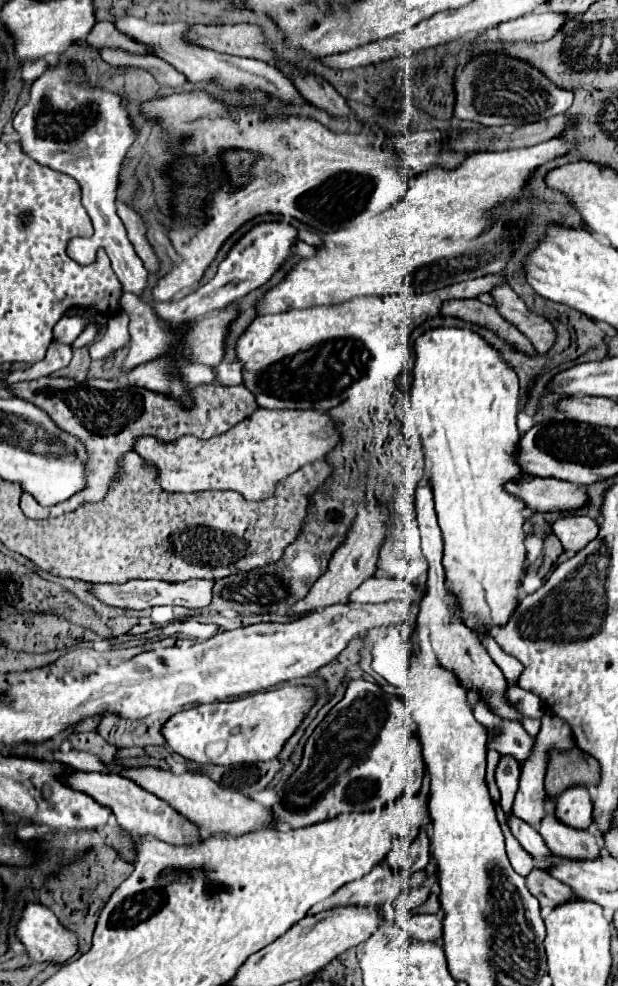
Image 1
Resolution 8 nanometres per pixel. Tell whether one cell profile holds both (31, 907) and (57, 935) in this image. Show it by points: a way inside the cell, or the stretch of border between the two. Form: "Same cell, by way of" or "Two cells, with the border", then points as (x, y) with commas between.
Same cell, by way of (45, 931)

